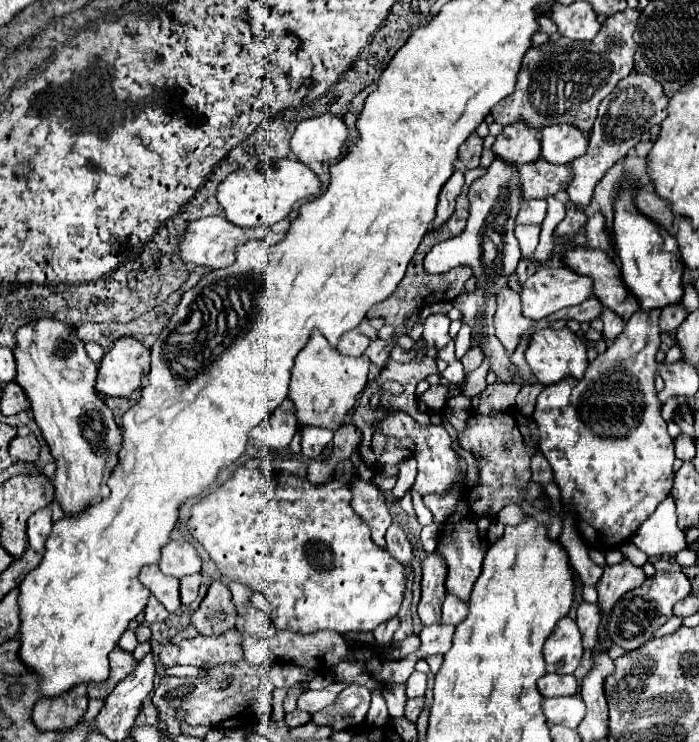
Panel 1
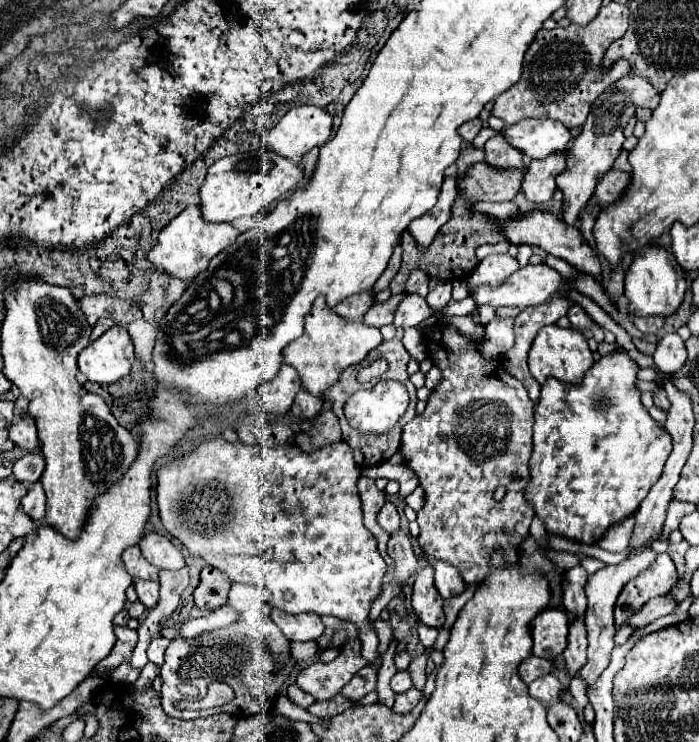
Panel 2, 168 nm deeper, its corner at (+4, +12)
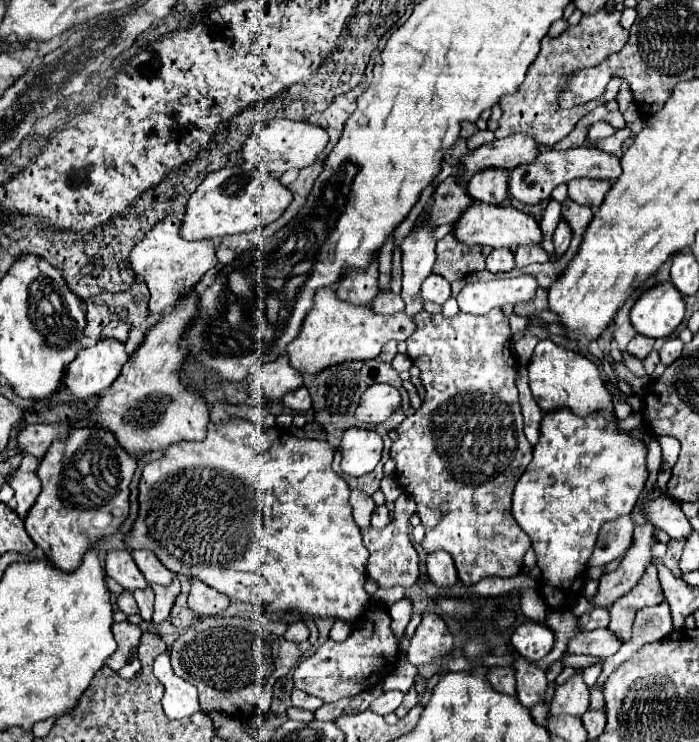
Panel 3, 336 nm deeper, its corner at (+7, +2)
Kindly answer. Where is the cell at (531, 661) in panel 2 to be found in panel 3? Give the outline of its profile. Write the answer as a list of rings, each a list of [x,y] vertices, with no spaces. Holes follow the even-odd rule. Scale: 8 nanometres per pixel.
[[[493,666],[487,674],[489,682],[495,686],[495,690],[505,692],[515,696],[517,694],[517,680],[515,680],[515,670],[513,668],[503,668],[503,666]]]

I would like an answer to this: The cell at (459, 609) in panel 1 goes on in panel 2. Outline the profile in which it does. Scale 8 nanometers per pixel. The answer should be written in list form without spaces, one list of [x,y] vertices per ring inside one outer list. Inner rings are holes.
[[[436,562],[434,564],[434,586],[438,588],[438,592],[444,600],[454,596],[454,594],[460,594],[466,588],[458,568],[454,568],[446,562]]]

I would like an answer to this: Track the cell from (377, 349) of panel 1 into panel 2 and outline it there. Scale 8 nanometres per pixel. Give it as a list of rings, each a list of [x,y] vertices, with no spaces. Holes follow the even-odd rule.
[[[406,292],[394,294],[394,296],[390,296],[386,302],[374,302],[372,308],[366,312],[364,322],[366,322],[366,324],[372,324],[372,326],[378,326],[378,328],[384,326],[384,324],[392,324],[394,312],[396,312],[398,304],[404,300],[404,296],[406,296]]]

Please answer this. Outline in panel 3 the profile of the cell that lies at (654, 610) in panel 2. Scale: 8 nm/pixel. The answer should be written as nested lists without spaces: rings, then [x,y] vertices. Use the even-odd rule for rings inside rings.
[[[597,628],[593,632],[575,636],[567,644],[567,648],[569,648],[569,652],[575,652],[575,654],[591,654],[591,656],[607,658],[621,648],[621,640],[611,630]]]

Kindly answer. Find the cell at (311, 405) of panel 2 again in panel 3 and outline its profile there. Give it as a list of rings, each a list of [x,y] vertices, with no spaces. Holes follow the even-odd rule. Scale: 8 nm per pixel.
[[[301,386],[299,390],[295,390],[295,394],[287,394],[287,398],[283,398],[283,404],[295,412],[307,412],[311,410],[311,396],[307,392],[305,386]]]

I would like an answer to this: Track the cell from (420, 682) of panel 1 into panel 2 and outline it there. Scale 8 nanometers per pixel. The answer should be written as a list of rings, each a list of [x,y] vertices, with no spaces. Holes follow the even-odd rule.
[[[406,670],[404,672],[396,672],[394,678],[392,678],[392,682],[390,682],[390,688],[394,690],[394,694],[406,692],[410,686],[412,686],[412,678],[410,678],[410,674]]]

